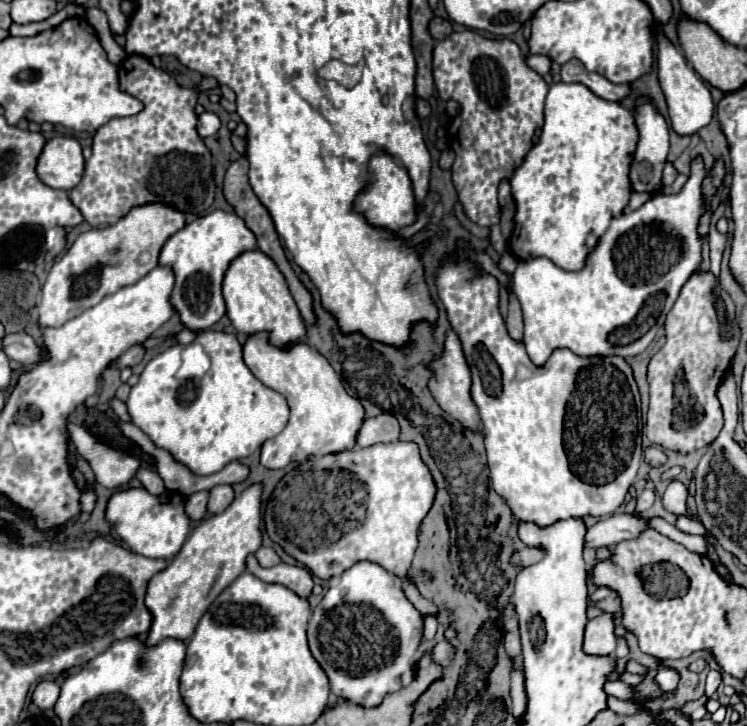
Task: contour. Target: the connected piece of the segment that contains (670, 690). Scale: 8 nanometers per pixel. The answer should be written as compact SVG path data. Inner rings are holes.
M662 662L656 666L656 684L658 684L658 690L662 692L660 696L664 696L664 694L674 694L678 682L680 682L680 672L678 672L678 670L668 668L668 666L664 666Z

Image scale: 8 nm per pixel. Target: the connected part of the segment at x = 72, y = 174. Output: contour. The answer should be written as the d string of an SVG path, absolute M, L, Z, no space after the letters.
M68 136L48 140L36 170L40 180L50 188L70 192L84 176L84 156L78 140Z

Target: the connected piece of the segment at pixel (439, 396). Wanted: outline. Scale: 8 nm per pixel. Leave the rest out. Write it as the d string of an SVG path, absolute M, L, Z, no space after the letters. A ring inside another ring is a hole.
M446 330L442 354L436 360L432 360L432 364L428 368L432 372L432 376L428 380L428 390L434 396L434 400L440 404L440 408L444 412L448 412L450 416L454 416L458 422L462 422L466 428L478 428L480 426L478 410L476 410L476 406L474 406L474 402L470 398L472 378L470 378L470 370L468 370L468 364L464 360L464 354L462 354L460 340L454 334L454 330Z

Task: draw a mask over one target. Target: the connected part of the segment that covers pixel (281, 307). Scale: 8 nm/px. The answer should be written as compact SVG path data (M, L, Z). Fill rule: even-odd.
M260 250L244 252L238 256L226 276L224 276L224 298L226 298L226 314L232 326L246 334L268 334L268 342L286 350L296 342L306 342L306 322L302 320L298 306L288 290L286 278L276 268L276 264L262 254Z

